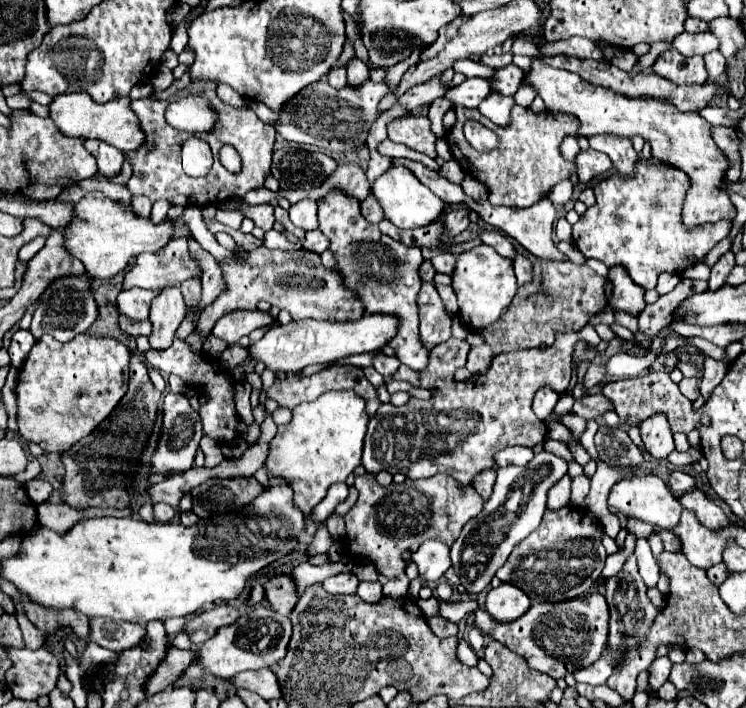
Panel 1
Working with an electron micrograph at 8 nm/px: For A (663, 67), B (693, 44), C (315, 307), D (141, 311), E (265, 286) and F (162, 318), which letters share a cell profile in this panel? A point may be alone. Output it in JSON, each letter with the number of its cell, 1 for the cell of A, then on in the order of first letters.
{"A":1,"B":2,"C":3,"D":4,"E":3,"F":5}

